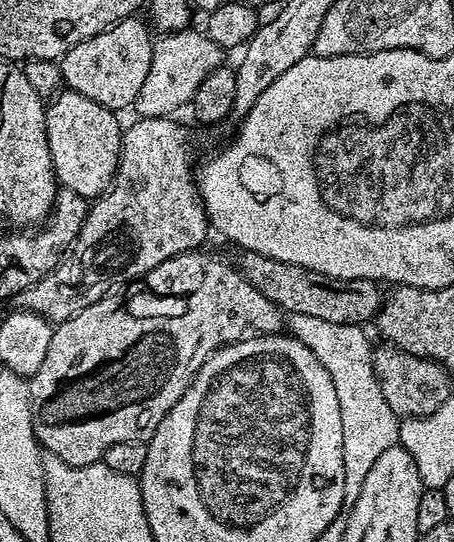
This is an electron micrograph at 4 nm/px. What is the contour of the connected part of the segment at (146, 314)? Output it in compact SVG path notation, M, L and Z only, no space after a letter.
M193 251L174 255L166 259L166 263L158 263L158 267L151 269L145 277L128 282L119 291L108 293L102 299L98 299L98 303L86 307L86 311L78 311L74 319L61 321L53 328L50 348L46 351L46 360L28 381L28 394L32 397L32 426L36 432L36 440L47 452L58 455L58 459L62 459L68 465L93 465L95 461L103 461L104 452L114 447L114 443L147 442L148 438L154 435L158 423L166 419L174 403L178 403L178 399L186 395L192 380L196 377L196 372L203 367L206 359L215 349L219 349L221 345L232 345L236 341L243 341L252 334L278 333L285 328L285 314L274 302L266 299L266 295L262 295L262 291L258 291L254 283L247 281L233 262L231 265L230 262L223 261L212 253L204 252Z

